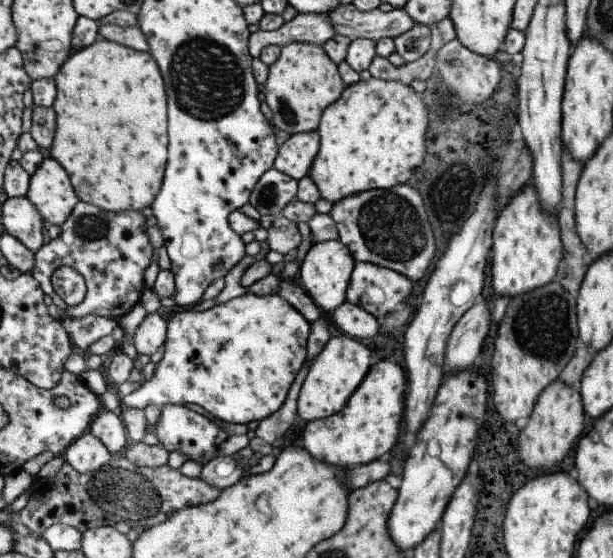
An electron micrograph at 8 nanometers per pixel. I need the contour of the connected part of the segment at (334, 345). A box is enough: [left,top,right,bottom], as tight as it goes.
[297,335,369,422]

